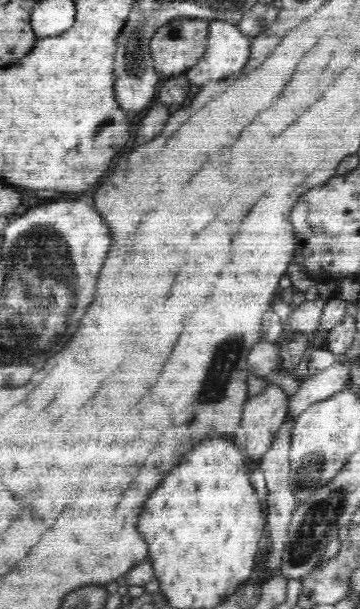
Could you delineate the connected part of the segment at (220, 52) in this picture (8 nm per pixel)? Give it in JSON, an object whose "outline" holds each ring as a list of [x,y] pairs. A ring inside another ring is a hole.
{"outline":[[[227,19],[210,21],[208,46],[204,55],[184,74],[193,80],[195,86],[203,86],[207,82],[223,80],[229,74],[235,74],[245,68],[249,60],[251,40],[238,27]]]}

